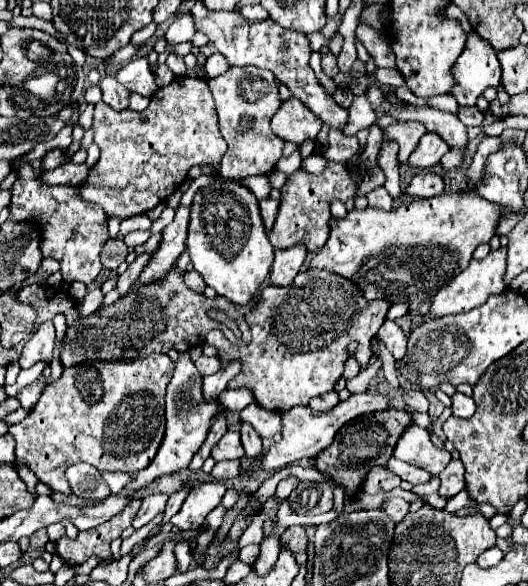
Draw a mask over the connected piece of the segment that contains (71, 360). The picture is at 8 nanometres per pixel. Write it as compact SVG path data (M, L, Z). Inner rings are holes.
M176 266L168 272L168 278L164 278L164 282L152 282L148 286L140 286L140 290L132 288L114 304L104 306L98 312L82 318L78 314L76 300L62 286L54 288L54 286L34 284L20 290L18 296L26 296L26 302L36 308L38 312L36 328L44 320L52 320L56 314L66 316L68 328L62 340L62 356L60 356L60 362L64 368L78 366L84 362L118 362L118 360L134 362L134 360L146 358L152 352L168 354L170 348L178 352L188 352L190 348L204 344L208 330L222 328L222 324L206 316L208 308L220 308L230 318L244 320L244 314L240 314L240 310L226 298L216 296L210 300L204 294L190 290L184 284L184 274L178 272Z

